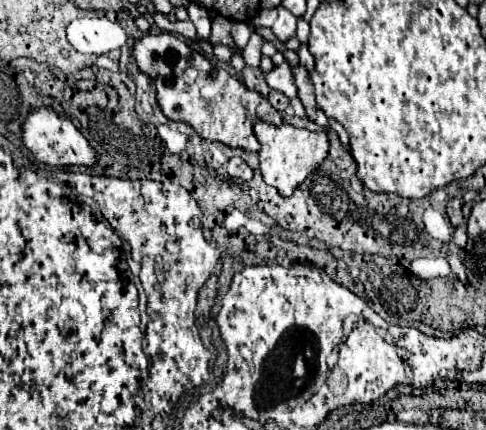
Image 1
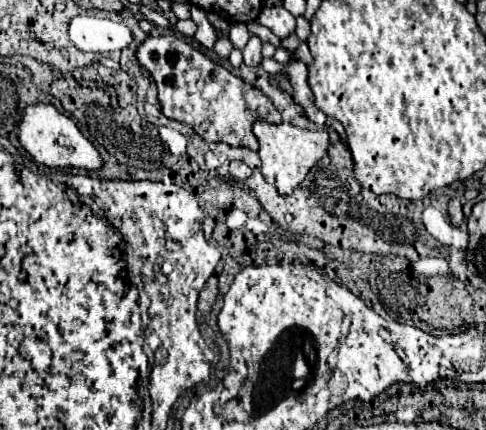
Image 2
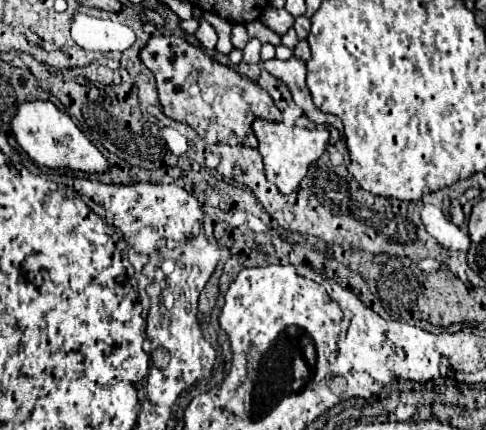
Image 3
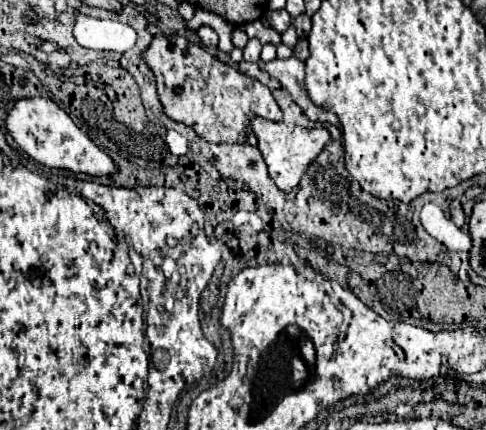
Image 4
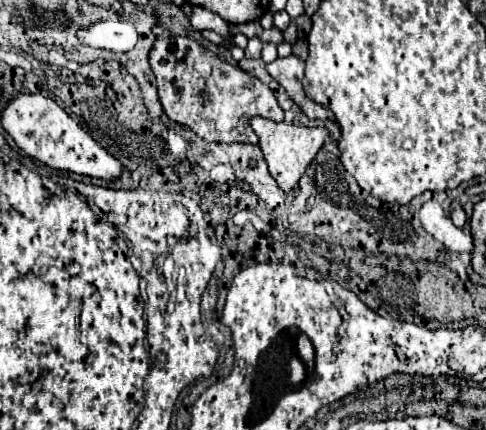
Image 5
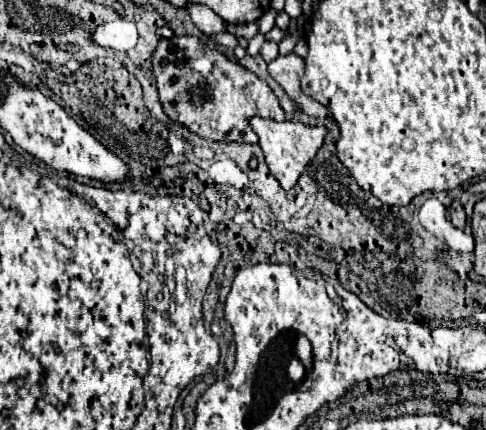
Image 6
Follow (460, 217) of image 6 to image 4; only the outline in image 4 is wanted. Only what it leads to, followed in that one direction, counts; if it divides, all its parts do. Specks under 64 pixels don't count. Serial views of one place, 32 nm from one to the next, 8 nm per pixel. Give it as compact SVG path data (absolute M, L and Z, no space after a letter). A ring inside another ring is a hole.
M452 200L452 204L450 204L450 216L452 216L452 222L454 222L458 228L464 226L466 216L464 216L464 210L462 210L460 200Z

